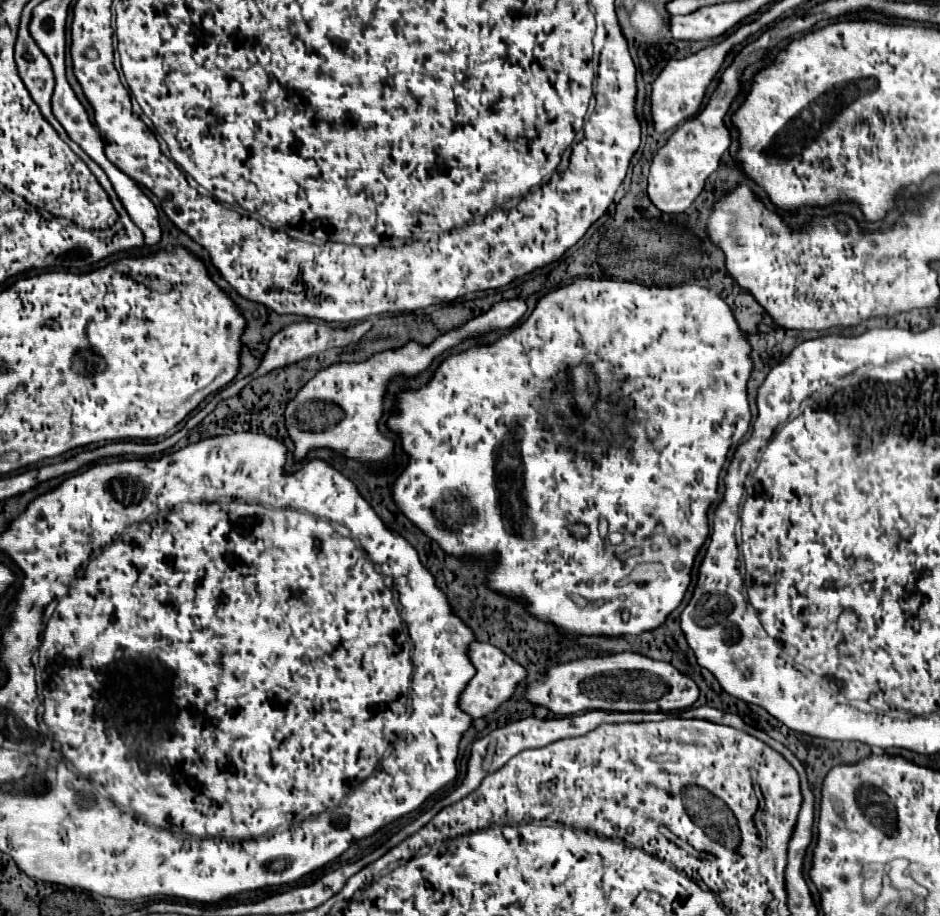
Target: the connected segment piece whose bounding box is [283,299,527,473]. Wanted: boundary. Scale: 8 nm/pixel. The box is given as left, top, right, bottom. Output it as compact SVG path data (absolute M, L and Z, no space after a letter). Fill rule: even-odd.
M511 299L511 301L501 301L493 305L487 313L471 319L465 323L461 329L449 331L441 337L437 337L429 347L423 347L419 343L407 343L401 349L395 351L383 351L375 353L371 359L361 361L361 363L335 363L327 369L321 369L311 381L307 381L297 395L287 401L283 417L285 417L285 427L289 433L289 439L293 441L293 457L295 461L301 461L309 455L313 449L329 449L337 455L343 455L347 459L353 459L369 469L375 469L381 461L387 461L385 471L391 473L397 467L397 461L389 461L393 455L395 441L387 439L379 431L379 419L383 417L383 397L387 391L387 385L393 377L415 377L421 371L429 369L431 361L451 347L459 345L465 339L473 337L485 337L491 331L499 327L513 327L527 311L527 305L523 299ZM323 403L335 403L343 409L343 417L337 421L333 411L323 411Z

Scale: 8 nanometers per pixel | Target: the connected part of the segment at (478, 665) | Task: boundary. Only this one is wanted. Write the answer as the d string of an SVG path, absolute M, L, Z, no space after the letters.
M473 641L473 645L469 645L469 659L473 661L473 667L477 673L469 681L465 691L461 693L459 705L465 713L469 713L469 717L477 719L477 717L491 713L493 709L497 709L501 703L505 703L513 695L517 683L525 679L525 669L517 661L501 653L497 647L489 643L479 643L479 641Z

